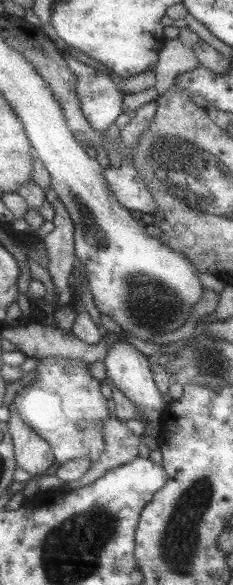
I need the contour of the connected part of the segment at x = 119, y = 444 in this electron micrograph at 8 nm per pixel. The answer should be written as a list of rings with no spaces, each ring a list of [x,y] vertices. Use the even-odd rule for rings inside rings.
[[[108,418],[103,427],[104,445],[99,458],[90,464],[89,470],[79,479],[83,484],[103,476],[110,468],[137,458],[138,436],[125,427],[124,422]]]

